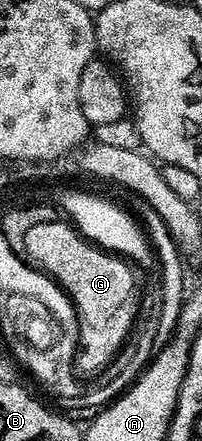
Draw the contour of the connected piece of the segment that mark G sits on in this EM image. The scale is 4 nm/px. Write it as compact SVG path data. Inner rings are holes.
M49 220L46 223L37 224L34 228L28 228L25 239L27 259L38 270L53 278L67 297L74 303L75 312L78 315L78 351L74 356L73 371L79 379L97 379L105 371L107 364L118 354L118 347L126 343L130 335L132 320L136 316L136 286L134 290L134 274L129 261L123 260L119 255L107 252L99 248L95 243L85 239L69 221L55 222Z

